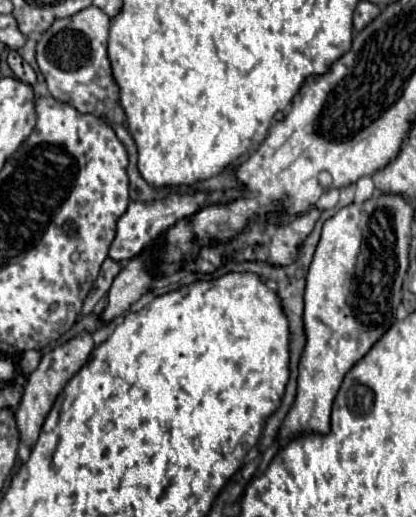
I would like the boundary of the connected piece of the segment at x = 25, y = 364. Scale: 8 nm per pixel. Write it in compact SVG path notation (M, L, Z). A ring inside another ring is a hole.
M26 351L22 357L20 357L20 369L28 375L36 369L36 365L40 363L40 351Z

